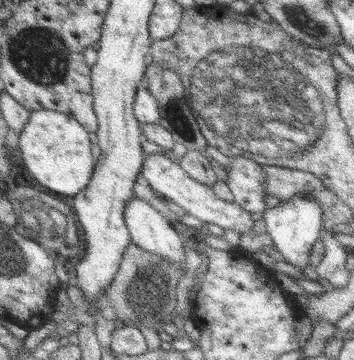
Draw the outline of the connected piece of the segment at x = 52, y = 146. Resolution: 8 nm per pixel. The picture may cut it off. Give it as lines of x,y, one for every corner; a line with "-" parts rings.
48,110
30,112
24,128
18,134
17,147
23,161
22,166
37,184
41,184
47,190
63,196
81,195
97,163
91,155
87,133
76,120
60,112

